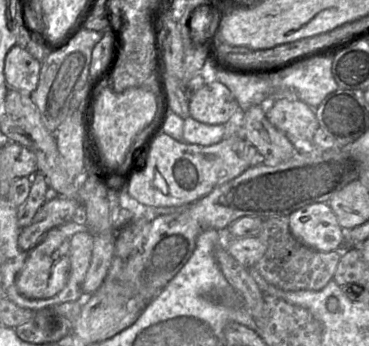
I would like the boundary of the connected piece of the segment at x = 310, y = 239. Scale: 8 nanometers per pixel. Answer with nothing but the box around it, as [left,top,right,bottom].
[289,202,345,251]

